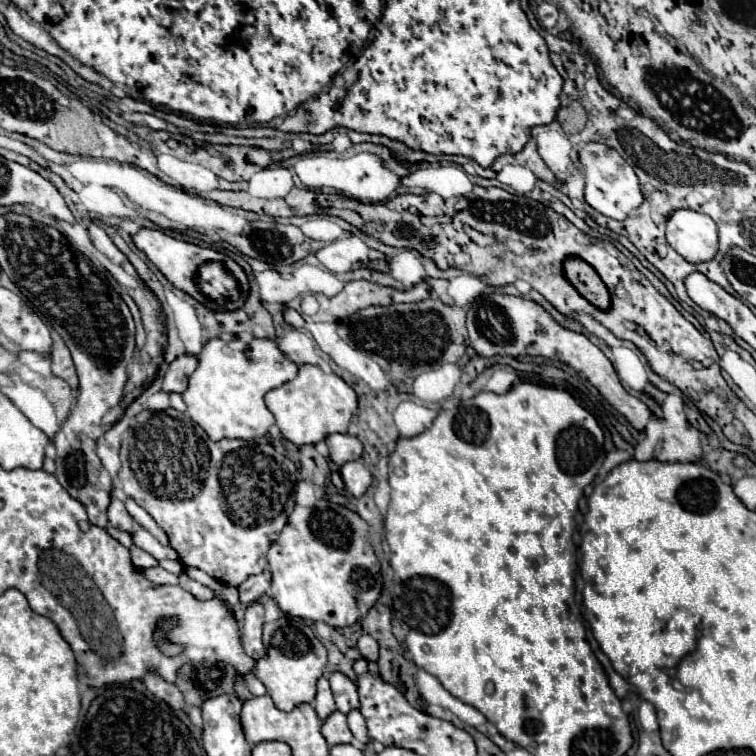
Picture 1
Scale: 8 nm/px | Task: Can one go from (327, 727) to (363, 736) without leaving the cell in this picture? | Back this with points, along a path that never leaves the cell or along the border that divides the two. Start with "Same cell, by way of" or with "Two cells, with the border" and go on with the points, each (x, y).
Two cells, with the border (346, 714), (347, 723), (349, 729), (351, 730), (351, 733), (353, 733), (355, 743)

